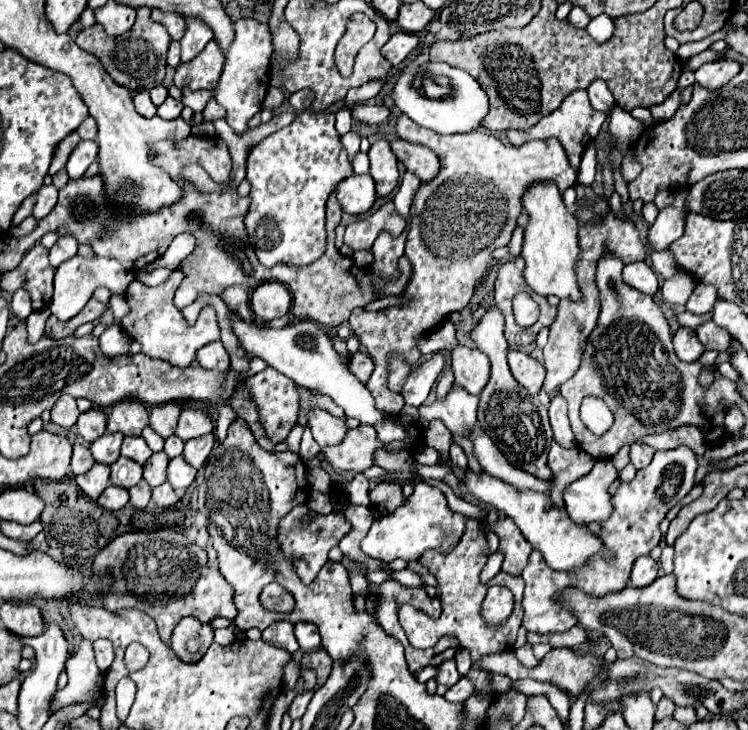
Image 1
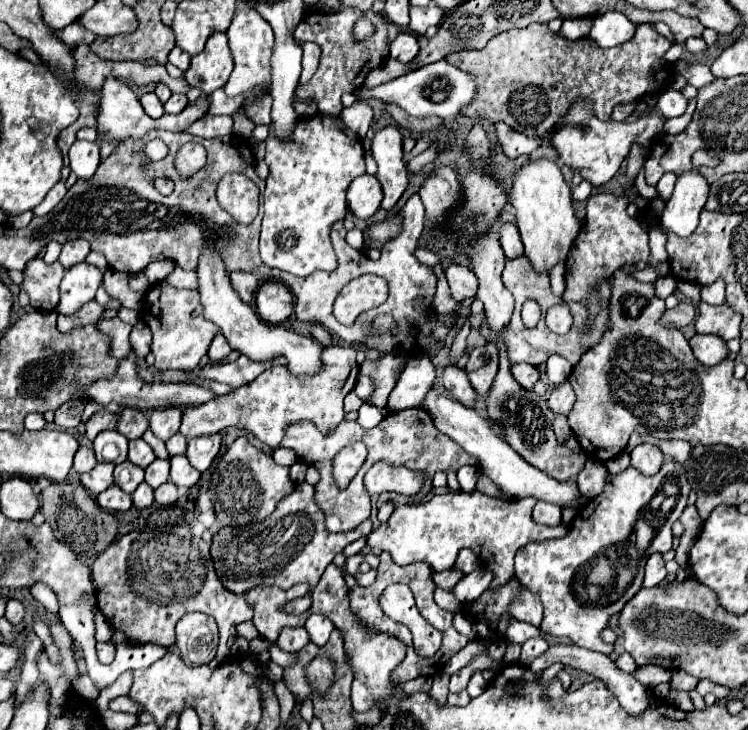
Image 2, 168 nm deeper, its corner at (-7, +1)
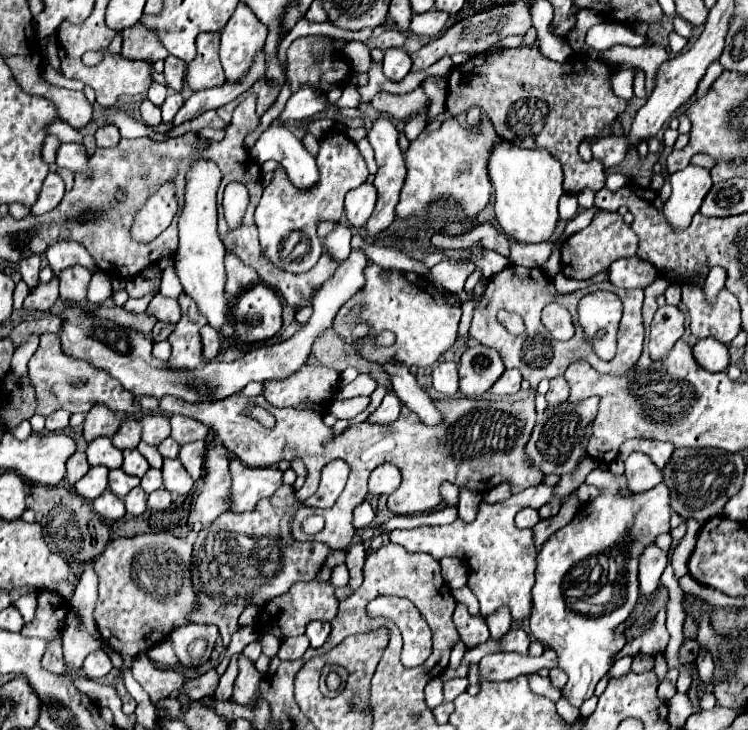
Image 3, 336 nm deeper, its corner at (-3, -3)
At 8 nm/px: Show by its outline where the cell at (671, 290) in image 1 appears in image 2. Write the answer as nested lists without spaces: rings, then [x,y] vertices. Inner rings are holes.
[[[678,281],[678,291],[682,291],[692,303],[700,303],[700,285],[688,283],[688,281]]]

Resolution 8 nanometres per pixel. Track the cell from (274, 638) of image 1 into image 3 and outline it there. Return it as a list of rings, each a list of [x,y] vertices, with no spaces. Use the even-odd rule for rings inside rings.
[[[298,635],[298,637],[292,637],[292,639],[284,639],[282,645],[280,645],[280,651],[278,651],[278,657],[282,661],[294,661],[294,659],[300,659],[306,649],[308,649],[308,637],[306,635]]]

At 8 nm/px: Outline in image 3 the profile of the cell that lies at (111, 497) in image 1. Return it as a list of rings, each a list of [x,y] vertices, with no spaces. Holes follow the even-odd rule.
[[[104,491],[100,497],[94,499],[94,511],[102,517],[102,519],[108,519],[108,521],[116,521],[116,519],[122,519],[124,517],[124,501],[118,499],[112,491]]]

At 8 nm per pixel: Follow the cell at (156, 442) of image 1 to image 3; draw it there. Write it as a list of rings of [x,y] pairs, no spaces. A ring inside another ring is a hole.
[[[144,441],[138,445],[138,451],[146,457],[146,461],[150,463],[150,467],[154,467],[154,469],[162,469],[162,455],[158,453],[158,449],[156,447],[152,447],[152,445],[146,445]]]

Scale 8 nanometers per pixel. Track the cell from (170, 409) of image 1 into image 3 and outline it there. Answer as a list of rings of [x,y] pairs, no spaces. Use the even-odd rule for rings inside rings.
[[[160,413],[144,415],[140,421],[144,427],[142,441],[146,441],[148,445],[158,445],[166,437],[170,437],[170,423],[168,423],[166,415],[160,415]]]

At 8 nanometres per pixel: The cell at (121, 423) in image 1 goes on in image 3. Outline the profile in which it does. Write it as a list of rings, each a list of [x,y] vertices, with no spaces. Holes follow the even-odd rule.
[[[126,419],[122,423],[122,427],[118,429],[118,433],[112,437],[114,447],[118,449],[136,449],[136,445],[140,443],[140,421],[136,419]]]

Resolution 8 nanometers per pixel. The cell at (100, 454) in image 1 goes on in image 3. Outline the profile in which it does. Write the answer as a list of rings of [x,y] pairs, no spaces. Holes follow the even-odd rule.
[[[108,437],[94,439],[88,445],[86,455],[90,465],[104,465],[108,469],[118,469],[122,465],[122,451],[116,449]]]

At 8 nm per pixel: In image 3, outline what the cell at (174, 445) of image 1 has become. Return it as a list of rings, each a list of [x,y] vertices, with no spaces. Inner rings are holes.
[[[172,437],[164,439],[164,441],[158,445],[160,455],[162,455],[162,457],[170,457],[170,459],[178,457],[178,449],[180,449],[180,445],[178,445],[178,443],[176,443]]]

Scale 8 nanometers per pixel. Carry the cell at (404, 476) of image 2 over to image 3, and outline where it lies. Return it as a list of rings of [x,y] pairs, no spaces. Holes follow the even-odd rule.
[[[390,463],[376,467],[368,479],[368,491],[372,495],[390,495],[396,491],[398,485],[400,485],[400,471],[396,469],[396,465]]]

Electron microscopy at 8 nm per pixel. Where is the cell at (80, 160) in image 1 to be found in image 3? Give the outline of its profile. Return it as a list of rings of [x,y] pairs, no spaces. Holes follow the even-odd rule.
[[[60,143],[58,151],[56,151],[56,165],[58,167],[66,167],[72,173],[84,171],[88,163],[86,151],[82,143]]]

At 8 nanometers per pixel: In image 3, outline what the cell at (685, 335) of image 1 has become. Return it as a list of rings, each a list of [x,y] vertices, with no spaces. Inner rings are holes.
[[[706,337],[706,339],[700,339],[696,345],[694,345],[694,359],[698,361],[700,367],[704,367],[706,371],[710,373],[720,373],[720,371],[726,371],[726,367],[730,365],[730,353],[728,353],[728,345],[712,339],[712,337]]]

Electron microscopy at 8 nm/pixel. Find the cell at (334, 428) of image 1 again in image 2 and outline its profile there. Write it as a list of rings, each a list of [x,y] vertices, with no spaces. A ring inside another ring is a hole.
[[[326,347],[322,353],[322,363],[324,369],[312,377],[294,377],[288,373],[288,369],[276,365],[258,375],[252,383],[238,387],[228,395],[218,395],[200,407],[186,407],[180,433],[186,439],[192,439],[220,433],[226,427],[244,427],[268,447],[278,449],[284,439],[284,427],[306,419],[320,427],[324,435],[330,435],[344,421],[346,413],[342,409],[342,399],[354,389],[360,369],[356,369],[354,347]]]

